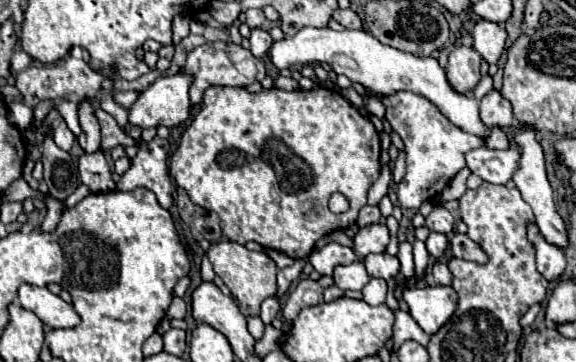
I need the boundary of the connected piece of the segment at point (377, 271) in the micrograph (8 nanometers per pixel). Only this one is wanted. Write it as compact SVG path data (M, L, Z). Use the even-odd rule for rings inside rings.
M370 254L364 264L366 264L366 270L372 278L390 280L400 272L398 258L390 256L390 254Z

